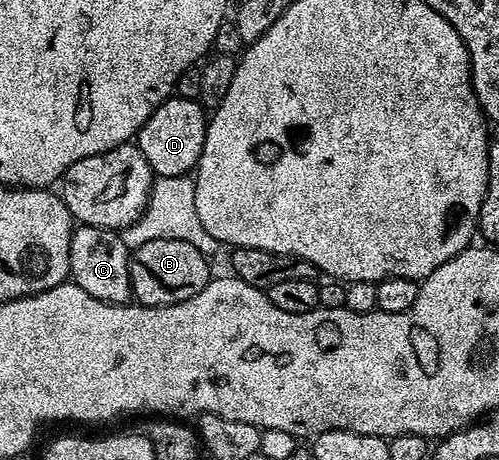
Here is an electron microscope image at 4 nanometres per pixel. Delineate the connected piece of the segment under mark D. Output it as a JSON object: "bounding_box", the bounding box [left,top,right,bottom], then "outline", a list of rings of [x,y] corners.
{"bounding_box":[135,94,207,176],"outline":[[[173,94],[149,116],[136,136],[135,143],[147,158],[154,175],[183,176],[198,167],[201,150],[204,149],[207,121],[206,111],[198,100],[178,94]]]}

